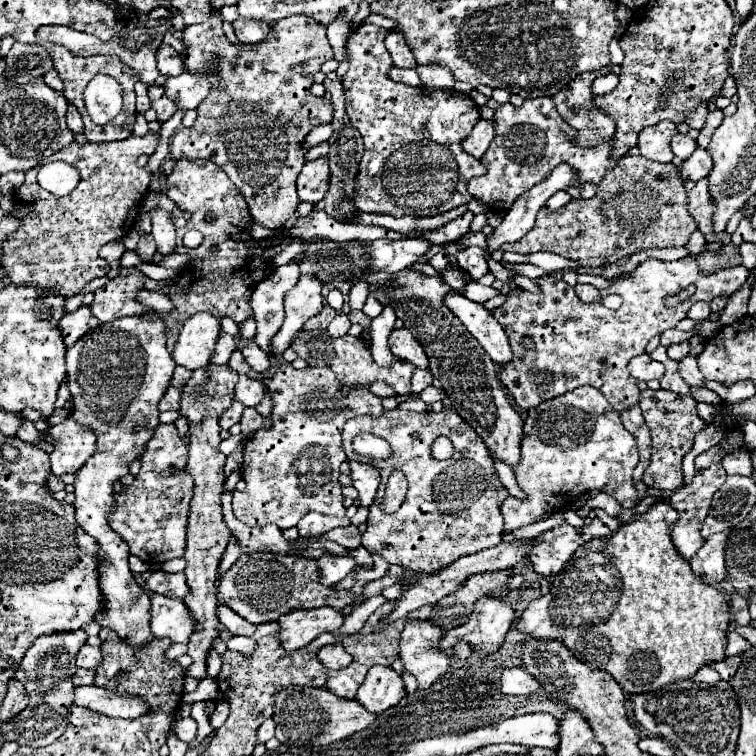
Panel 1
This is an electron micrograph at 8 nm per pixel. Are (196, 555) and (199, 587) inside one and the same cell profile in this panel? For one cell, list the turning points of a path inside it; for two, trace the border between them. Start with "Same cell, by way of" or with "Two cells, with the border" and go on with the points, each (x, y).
Same cell, by way of (202, 571)

